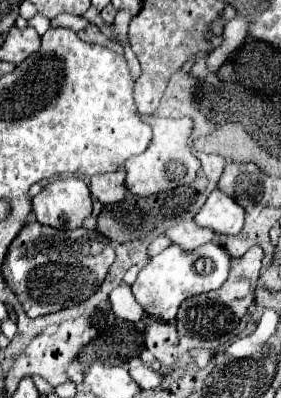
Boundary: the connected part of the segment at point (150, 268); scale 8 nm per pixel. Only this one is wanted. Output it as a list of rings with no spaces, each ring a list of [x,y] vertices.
[[[217,243],[203,245],[195,251],[185,251],[179,245],[169,245],[163,253],[149,259],[149,263],[139,271],[137,281],[133,283],[133,295],[145,313],[163,319],[167,323],[175,321],[179,305],[193,295],[209,293],[219,289],[229,275],[229,261],[231,255],[225,247]]]

